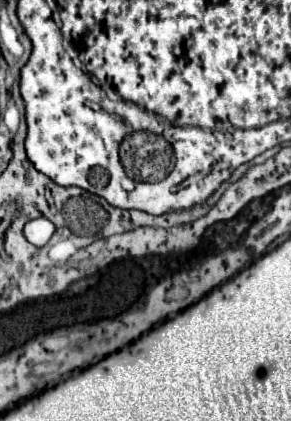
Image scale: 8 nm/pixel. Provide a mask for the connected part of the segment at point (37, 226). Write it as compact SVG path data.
M40 217L40 219L28 221L24 225L24 237L36 247L44 247L50 241L50 237L54 235L55 230L56 227L46 217Z

